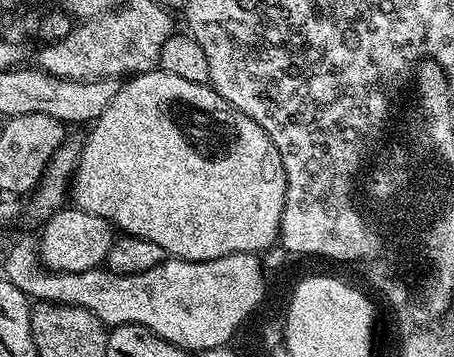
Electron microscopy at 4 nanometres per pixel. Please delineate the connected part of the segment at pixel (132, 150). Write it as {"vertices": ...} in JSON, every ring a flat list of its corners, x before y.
{"vertices":[[155,68,129,77,117,89,114,100,102,112,102,116,91,123,88,134,88,143,83,143,80,151,80,160,76,164,76,172,70,183,70,198,74,201,75,209,85,210,94,216,102,216,107,222,112,223,117,231,125,235,150,240,150,244,158,244,165,255,190,260,191,262,205,262,218,260,222,256,231,254,255,254,260,250,268,250,272,245,277,245,280,236,280,221,283,218,284,201,288,199,288,180,284,175,284,165,280,159,278,148,274,148,272,137,246,112,234,108,234,104,227,102,222,95,213,90,208,84,194,84,191,80,182,80,178,76,170,76,170,72]]}

